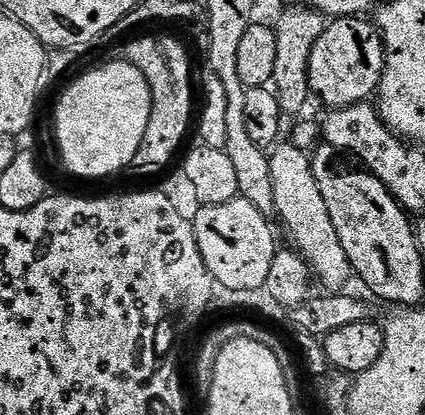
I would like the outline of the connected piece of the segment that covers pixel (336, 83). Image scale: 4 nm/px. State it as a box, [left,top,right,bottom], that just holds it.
[309,16,383,109]

